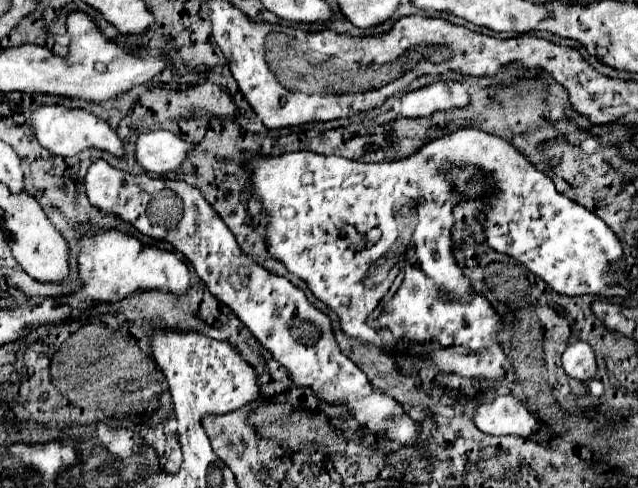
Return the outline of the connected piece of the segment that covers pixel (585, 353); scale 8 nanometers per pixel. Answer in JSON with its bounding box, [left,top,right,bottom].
[563,343,595,383]

